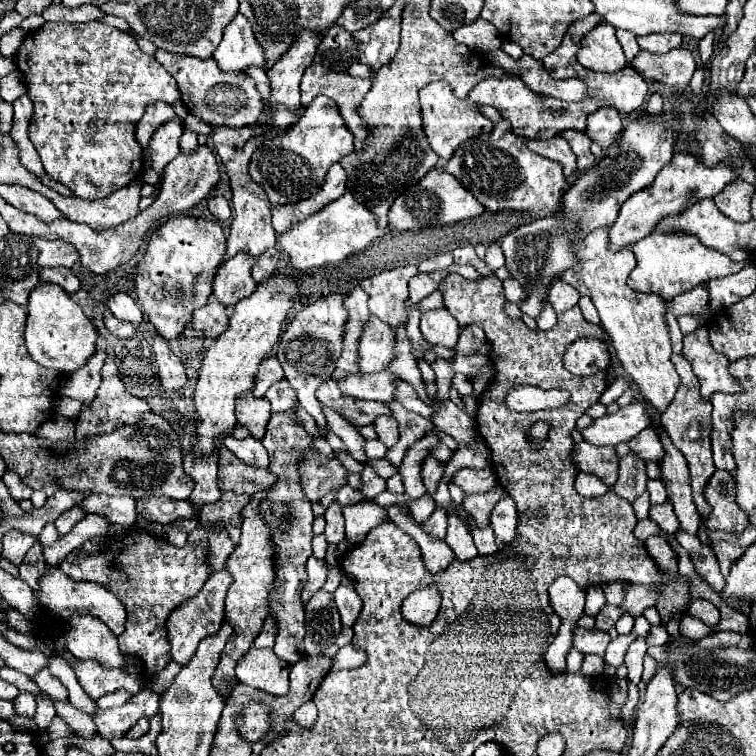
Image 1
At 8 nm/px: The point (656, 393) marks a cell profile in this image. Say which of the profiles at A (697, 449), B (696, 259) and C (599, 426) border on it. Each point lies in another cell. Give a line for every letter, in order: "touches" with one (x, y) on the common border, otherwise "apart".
A: touches (678, 385)
B: touches (637, 291)
C: touches (645, 402)

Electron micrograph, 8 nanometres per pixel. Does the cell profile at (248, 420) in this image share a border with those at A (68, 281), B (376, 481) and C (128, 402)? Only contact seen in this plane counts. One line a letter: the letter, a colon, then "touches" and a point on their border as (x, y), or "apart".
A: apart
B: apart
C: apart

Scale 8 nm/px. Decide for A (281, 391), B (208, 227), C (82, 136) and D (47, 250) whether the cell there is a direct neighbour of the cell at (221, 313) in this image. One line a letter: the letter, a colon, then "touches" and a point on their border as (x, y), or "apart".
A: apart
B: touches (197, 309)
C: apart
D: apart

